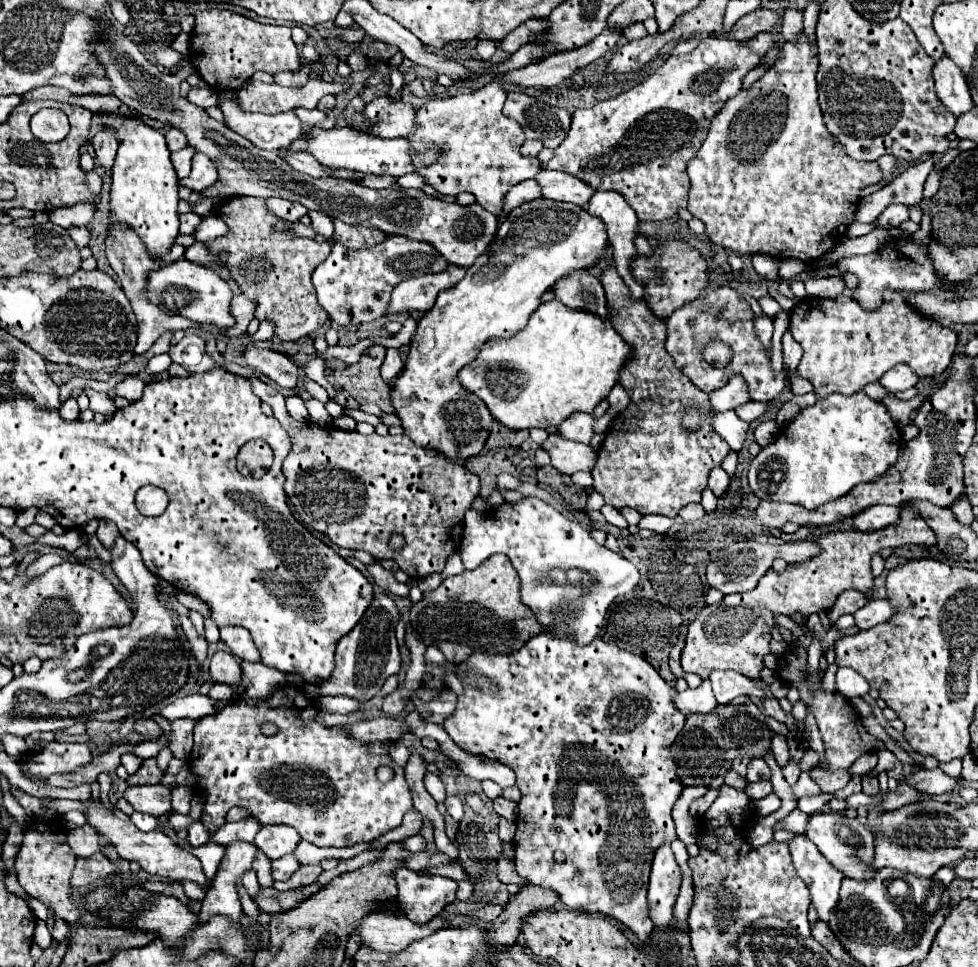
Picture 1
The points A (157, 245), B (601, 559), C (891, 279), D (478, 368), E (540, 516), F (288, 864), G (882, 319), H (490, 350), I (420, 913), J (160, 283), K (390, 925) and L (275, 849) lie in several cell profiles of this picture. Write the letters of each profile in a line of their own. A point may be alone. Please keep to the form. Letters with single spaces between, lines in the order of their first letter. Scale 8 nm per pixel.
A
B E
C
D H
F
G
I
J
K
L

